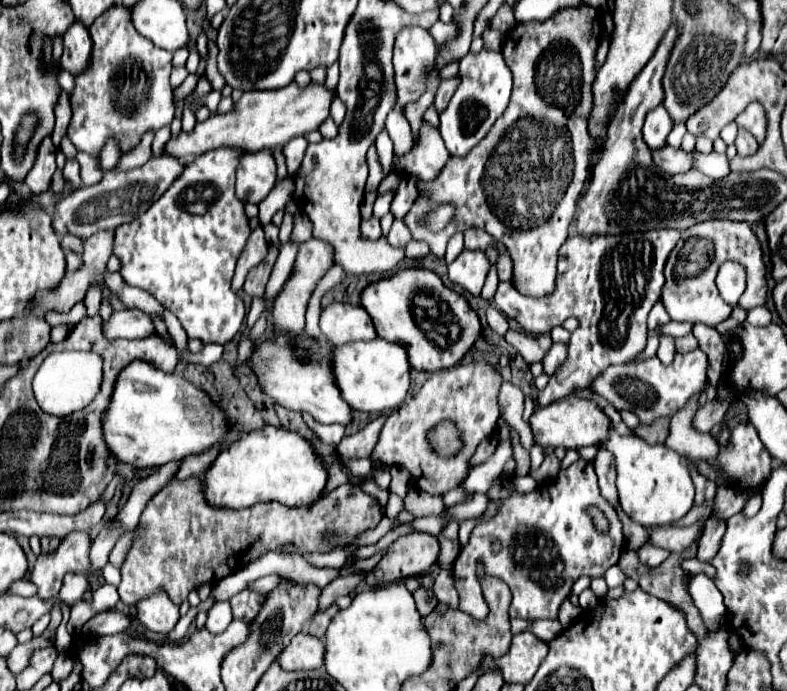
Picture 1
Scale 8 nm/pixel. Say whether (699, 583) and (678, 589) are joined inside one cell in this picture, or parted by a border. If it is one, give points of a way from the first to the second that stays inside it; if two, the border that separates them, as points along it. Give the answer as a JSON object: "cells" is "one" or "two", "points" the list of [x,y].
{"cells":"two","points":[[690,575],[689,593],[694,604],[700,610],[702,618],[707,623],[708,633]]}

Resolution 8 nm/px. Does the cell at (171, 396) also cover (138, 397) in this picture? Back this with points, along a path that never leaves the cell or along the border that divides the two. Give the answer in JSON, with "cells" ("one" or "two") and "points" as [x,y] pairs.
{"cells":"one","points":[[154,401]]}

